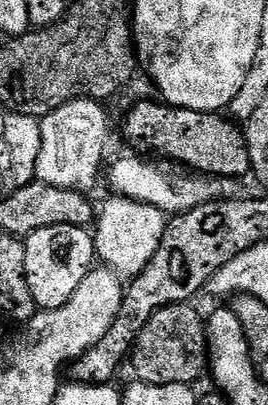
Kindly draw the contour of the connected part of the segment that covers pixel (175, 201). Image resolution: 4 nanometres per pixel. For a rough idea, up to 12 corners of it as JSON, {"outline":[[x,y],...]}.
{"outline":[[146,159],[119,160],[111,192],[176,214],[236,195],[234,179],[174,180]]}

